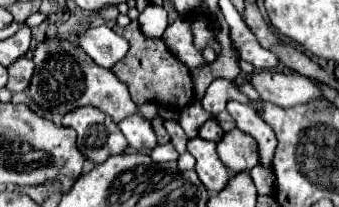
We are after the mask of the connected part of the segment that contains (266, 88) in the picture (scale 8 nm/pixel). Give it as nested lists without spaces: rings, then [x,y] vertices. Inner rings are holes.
[[[259,71],[253,73],[251,83],[255,85],[263,101],[279,107],[293,107],[299,103],[323,99],[321,89],[311,79],[297,73],[285,75],[281,71]]]

